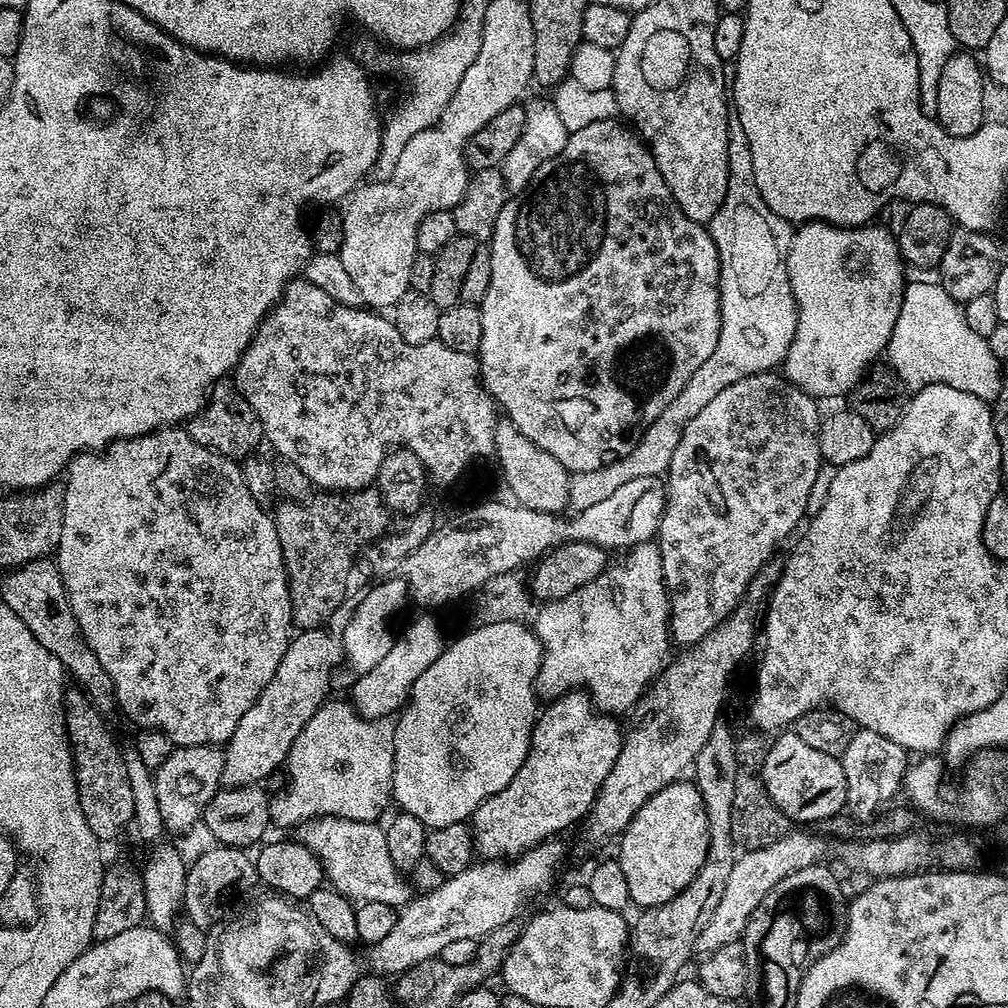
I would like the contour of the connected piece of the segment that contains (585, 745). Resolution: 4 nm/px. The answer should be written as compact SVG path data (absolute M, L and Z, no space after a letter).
M584 690L565 692L551 701L548 709L541 711L536 718L532 731L532 741L526 762L510 778L510 786L506 790L498 790L470 817L472 836L476 840L477 853L484 860L504 860L521 856L529 852L535 844L559 837L559 832L567 830L571 824L579 825L588 815L596 800L596 792L606 782L606 774L614 770L614 762L618 762L620 747L624 745L625 733L620 732L620 724L615 715L599 711L592 703L591 695Z

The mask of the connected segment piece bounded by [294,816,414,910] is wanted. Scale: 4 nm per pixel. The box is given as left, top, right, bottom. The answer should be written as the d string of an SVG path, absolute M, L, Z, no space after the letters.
M316 816L304 821L295 832L295 839L319 858L327 883L349 900L386 902L386 906L399 910L413 899L414 892L409 881L394 866L394 858L390 858L390 846L386 846L386 834L379 823L337 816Z

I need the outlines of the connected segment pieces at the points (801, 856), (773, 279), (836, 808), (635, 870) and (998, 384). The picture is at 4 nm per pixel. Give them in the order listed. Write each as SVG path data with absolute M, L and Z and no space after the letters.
M789 830L785 836L778 838L778 842L770 842L770 846L750 848L737 855L734 870L730 870L730 878L726 881L726 891L722 893L710 922L706 922L702 934L698 934L697 953L707 954L727 944L737 943L743 937L748 919L754 910L758 910L762 898L766 898L766 894L770 894L770 890L774 890L782 878L798 870L806 870L806 866L825 863L824 855L828 852L829 841L823 835L815 836L812 832L815 831Z
M735 106L728 110L728 185L726 186L726 198L722 200L722 206L718 214L710 222L712 240L716 249L720 251L720 333L718 344L714 346L714 352L690 374L690 382L650 422L640 440L634 446L634 450L628 456L617 458L613 464L599 468L593 472L573 472L568 478L568 502L573 513L586 510L594 506L594 502L602 502L626 486L626 482L634 482L634 478L650 478L651 476L663 477L670 466L670 458L674 458L674 450L678 450L678 442L686 430L687 424L692 418L697 417L702 409L712 398L717 397L726 386L738 382L739 379L750 378L759 372L771 372L783 365L786 354L790 350L790 342L794 342L796 333L796 299L790 286L788 277L788 247L792 241L793 225L774 214L770 206L762 198L762 194L756 185L754 178L754 157L750 155L750 142L746 142L746 130L742 130L742 121L738 118L738 110Z
M788 730L780 735L784 734L785 736L778 737L772 745L767 745L762 769L762 782L766 786L770 798L778 806L778 810L782 814L786 814L789 821L796 823L797 820L800 823L797 825L800 826L816 826L828 820L831 816L841 815L845 811L848 803L846 770L844 769L843 763L835 756L822 754L822 750L814 750L814 746L802 742L802 738L798 738L795 731Z
M677 782L668 784L658 790L634 814L627 830L619 837L620 853L618 859L622 870L626 873L626 883L630 889L632 904L637 909L653 908L659 904L670 902L702 870L708 853L708 815L702 802L702 794L695 783Z
M914 282L905 287L898 322L894 322L894 330L888 339L887 356L887 367L895 372L905 389L919 390L931 384L945 384L954 386L954 390L966 390L966 394L974 394L978 398L992 402L1006 383L1006 376L1000 373L1002 361L991 354L985 337L974 334L974 330L966 326L963 307L958 301L952 300L950 294L946 294L941 284Z

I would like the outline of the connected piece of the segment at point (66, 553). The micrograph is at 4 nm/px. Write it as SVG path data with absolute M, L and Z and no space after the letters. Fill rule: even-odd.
M169 426L169 427L167 427L167 428L157 428L157 429L156 429L156 431L155 431L155 432L147 432L147 433L146 433L146 435L145 435L145 436L131 436L131 438L129 438L129 439L128 439L128 440L118 440L118 441L115 441L115 442L113 442L113 443L111 443L111 444L109 444L109 445L108 445L108 447L107 447L107 448L105 448L105 449L103 449L103 450L89 450L89 451L86 451L86 452L81 452L81 453L80 453L80 455L79 455L79 456L75 456L75 457L74 457L74 459L73 459L73 460L71 460L71 461L70 461L70 462L69 462L69 463L68 463L68 466L67 466L67 469L66 469L66 477L67 477L67 476L68 476L68 480L67 480L67 479L65 479L65 480L64 480L64 481L63 481L63 485L64 485L64 517L63 517L63 518L62 518L62 538L61 538L61 539L60 539L60 544L59 544L59 546L58 546L58 547L57 547L57 548L56 548L56 551L55 551L55 553L54 553L54 559L55 559L55 562L56 562L56 565L57 565L57 566L58 566L58 570L59 570L59 571L60 571L60 573L61 573L61 574L62 574L62 582L63 582L63 583L64 583L64 585L65 585L65 586L66 586L66 594L67 594L67 595L68 595L68 601L69 601L69 602L70 602L70 610L74 610L74 618L75 618L75 619L76 619L76 621L77 621L77 622L78 622L78 626L79 626L79 627L80 627L80 629L81 629L81 630L82 630L82 634L83 634L83 635L84 635L84 640L85 640L85 641L86 641L86 643L87 643L87 644L88 644L88 645L89 645L89 646L90 646L90 650L94 650L94 654L98 654L98 662L102 662L102 666L106 666L106 674L110 674L110 682L114 682L114 690L115 690L115 691L116 691L116 702L117 702L117 705L118 705L118 708L119 708L119 711L121 711L121 710L122 710L122 711L124 711L124 712L125 712L125 714L126 714L126 715L128 715L128 716L129 716L129 718L130 718L130 719L132 719L132 720L133 720L133 722L134 722L134 723L136 723L136 725L135 725L135 727L136 727L136 728L137 728L137 729L142 729L142 728L153 728L153 729L154 729L154 730L156 730L156 731L158 731L158 732L161 732L161 733L162 733L162 734L166 734L166 735L167 735L167 736L168 736L168 737L170 737L170 738L171 738L171 739L172 739L172 742L173 742L173 745L176 745L176 746L179 746L179 747L181 747L181 748L185 748L185 747L186 747L186 746L206 746L206 745L207 745L207 744L211 744L211 745L213 745L213 746L224 746L224 745L227 745L227 743L228 743L228 739L230 739L230 737L232 737L232 735L233 735L233 734L234 734L234 730L238 730L238 722L242 722L242 714L246 714L246 710L250 710L250 706L254 706L254 702L255 702L255 701L256 701L256 700L257 700L257 699L258 699L258 697L259 697L259 696L260 696L260 695L261 695L261 694L262 694L262 690L266 690L266 686L267 686L267 685L268 685L268 684L269 684L269 682L270 682L270 681L272 681L272 679L273 679L273 678L274 678L274 674L275 674L275 673L276 673L276 671L277 671L277 670L278 670L278 666L279 666L279 665L280 665L280 663L281 663L281 662L282 662L282 658L283 658L283 657L284 657L284 655L285 655L285 654L286 654L286 650L287 650L287 649L288 649L288 641L289 641L289 639L290 639L290 637L291 637L291 636L292 636L292 635L293 635L293 632L294 632L294 625L293 625L293 623L292 623L292 607L291 607L291 606L290 606L290 590L289 590L289 589L288 589L288 575L287 575L287 574L286 574L286 570L285 570L285 569L284 569L284 559L283 559L283 558L282 558L282 546L281 546L281 545L280 545L280 543L279 543L279 542L278 542L278 530L277 530L277 529L276 529L276 522L275 522L275 519L273 519L273 517L272 517L272 516L271 516L271 515L269 515L269 513L268 513L268 516L267 516L267 514L266 514L266 513L264 513L264 512L267 512L267 511L266 511L266 508L265 508L265 505L263 505L263 504L259 504L259 502L257 502L257 500L250 500L250 502L254 502L254 503L253 503L253 504L244 504L244 506L242 506L242 504L240 504L240 506L238 506L238 504L236 504L236 506L234 506L234 502L236 502L236 500L234 500L234 498L236 498L236 496L232 496L232 494L228 494L228 488L226 488L226 494L224 494L224 490L220 490L220 472L222 472L222 476L228 476L228 472L234 472L234 470L230 470L230 468L232 468L232 467L234 467L234 465L236 465L236 463L237 463L237 461L235 461L235 460L229 460L229 459L228 459L228 461L226 461L226 462L222 462L222 466L220 466L220 455L218 455L218 454L217 454L217 453L216 453L216 452L212 452L212 453L210 453L210 454L206 454L206 450L207 450L207 447L206 447L206 446L198 446L198 442L194 442L194 438L190 438L190 437L189 437L189 436L188 436L188 434L187 434L187 431L185 431L185 429L184 429L184 428L183 428L183 427L180 427L180 426ZM240 508L242 508L242 510L244 510L244 514L240 514L240 512L238 512L238 510L240 510Z

